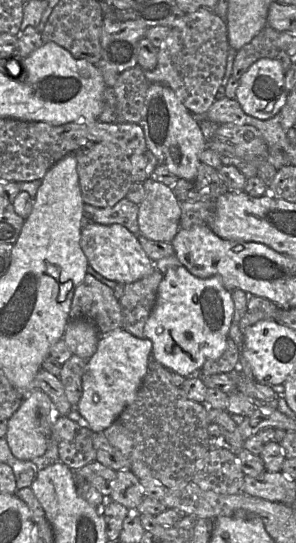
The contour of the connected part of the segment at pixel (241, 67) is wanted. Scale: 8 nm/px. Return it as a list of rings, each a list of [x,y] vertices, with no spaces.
[[[267,25],[249,43],[237,51],[232,75],[226,86],[226,97],[236,99],[240,79],[254,62],[261,58],[276,58],[279,50],[279,34],[279,31]]]

